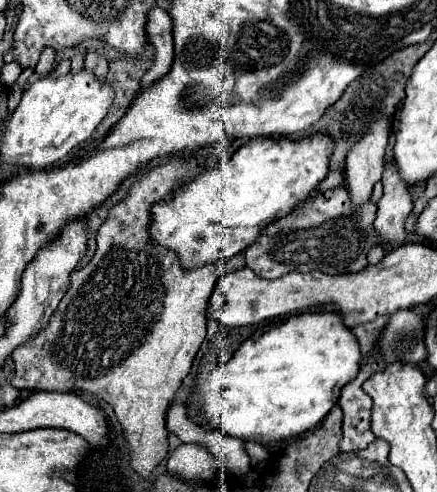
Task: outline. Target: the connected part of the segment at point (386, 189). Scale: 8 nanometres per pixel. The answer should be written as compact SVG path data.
M389 164L383 172L383 198L377 204L377 218L373 230L385 252L393 252L405 244L405 220L413 208L407 186L399 180L399 172Z

